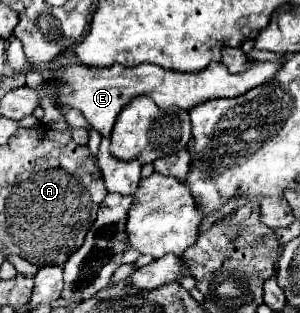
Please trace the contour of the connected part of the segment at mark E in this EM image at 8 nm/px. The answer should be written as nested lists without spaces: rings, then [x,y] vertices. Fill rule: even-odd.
[[[210,62],[210,66],[196,74],[182,74],[182,72],[170,72],[156,64],[140,64],[134,68],[128,66],[110,66],[110,68],[88,68],[80,64],[64,66],[56,72],[50,72],[48,82],[58,84],[52,92],[54,106],[60,106],[64,110],[74,108],[78,110],[88,124],[92,124],[100,136],[110,138],[110,132],[114,128],[114,122],[118,114],[126,108],[126,104],[136,96],[148,96],[156,102],[158,108],[178,106],[182,110],[190,110],[202,102],[214,100],[214,98],[236,98],[252,90],[254,86],[270,80],[274,72],[280,68],[282,62],[254,62],[252,68],[248,68],[242,74],[232,74],[226,70],[224,64]]]

